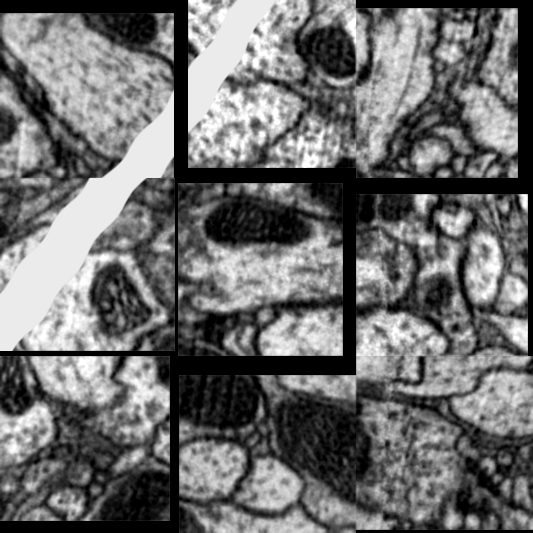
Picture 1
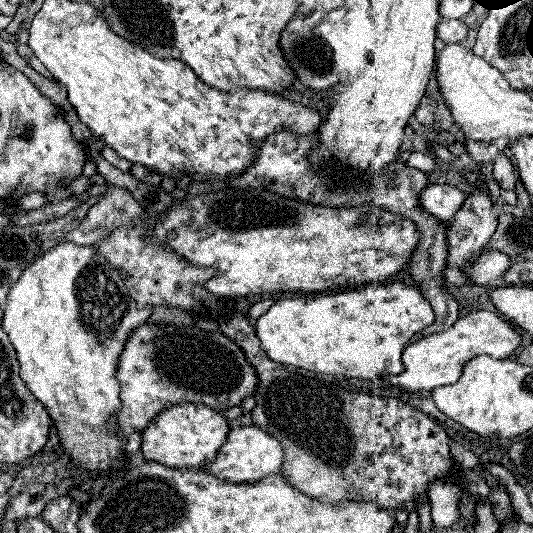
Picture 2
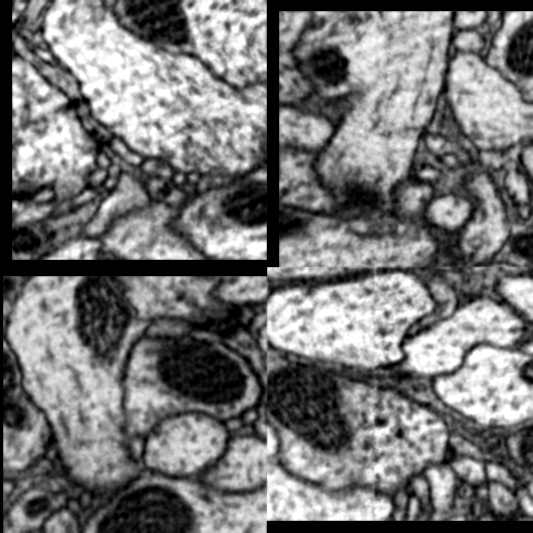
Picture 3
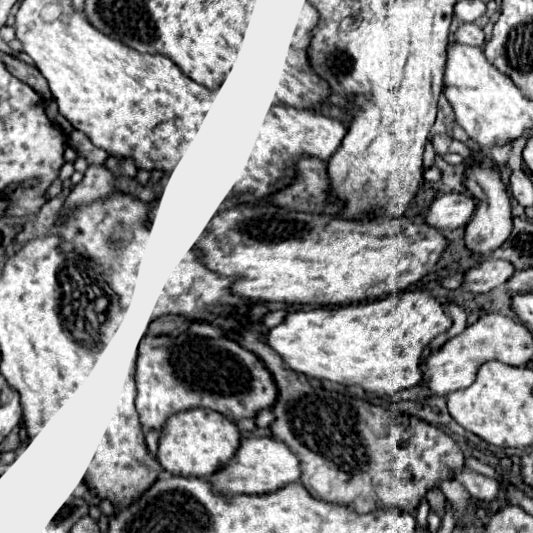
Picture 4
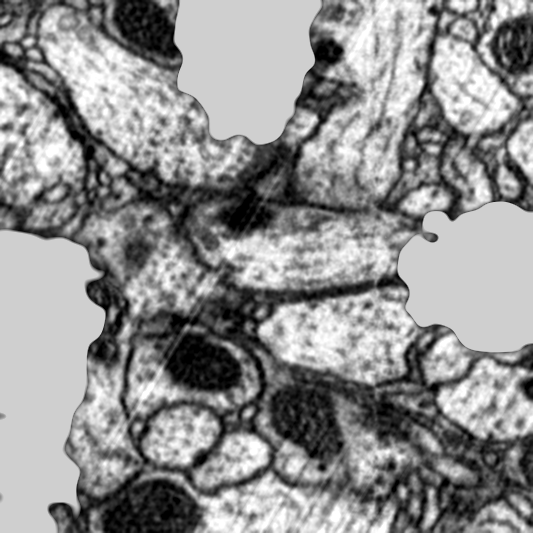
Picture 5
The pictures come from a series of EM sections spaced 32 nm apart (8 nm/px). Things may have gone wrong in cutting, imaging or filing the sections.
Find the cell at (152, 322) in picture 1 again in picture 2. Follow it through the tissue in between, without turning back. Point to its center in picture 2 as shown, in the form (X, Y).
(69, 314)

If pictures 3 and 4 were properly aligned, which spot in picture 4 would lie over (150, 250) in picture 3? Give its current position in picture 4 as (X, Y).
(119, 247)

